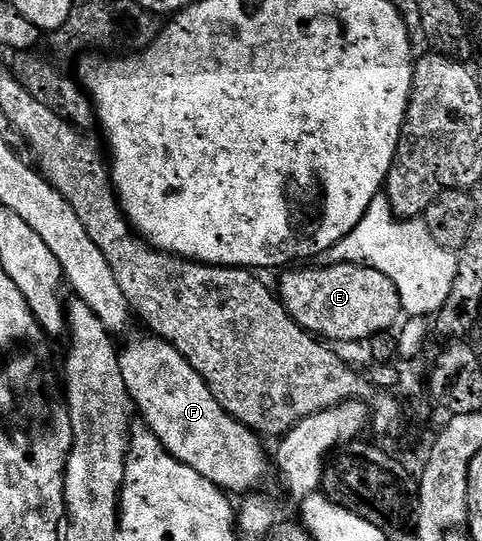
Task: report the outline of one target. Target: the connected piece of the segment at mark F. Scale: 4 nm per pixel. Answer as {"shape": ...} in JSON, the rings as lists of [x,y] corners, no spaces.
{"shape":[[[146,333],[143,339],[134,339],[125,348],[121,348],[118,356],[120,361],[120,373],[124,373],[124,385],[130,395],[133,410],[140,414],[141,422],[145,423],[150,431],[164,445],[164,449],[172,457],[176,457],[184,465],[188,465],[200,477],[216,487],[222,488],[223,492],[246,491],[253,492],[253,487],[262,483],[266,475],[266,455],[262,452],[263,440],[255,435],[249,427],[236,421],[227,411],[222,408],[212,397],[208,385],[192,365],[165,339],[158,338],[153,333]]]}

